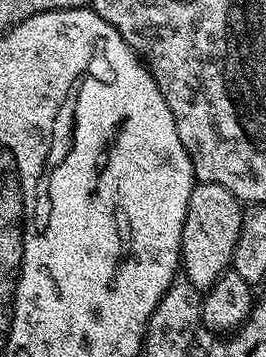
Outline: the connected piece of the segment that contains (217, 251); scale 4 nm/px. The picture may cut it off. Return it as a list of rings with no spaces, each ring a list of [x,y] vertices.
[[[195,183],[188,198],[188,214],[182,231],[181,271],[199,290],[211,288],[233,265],[236,238],[240,238],[243,201],[237,200],[224,186]]]

